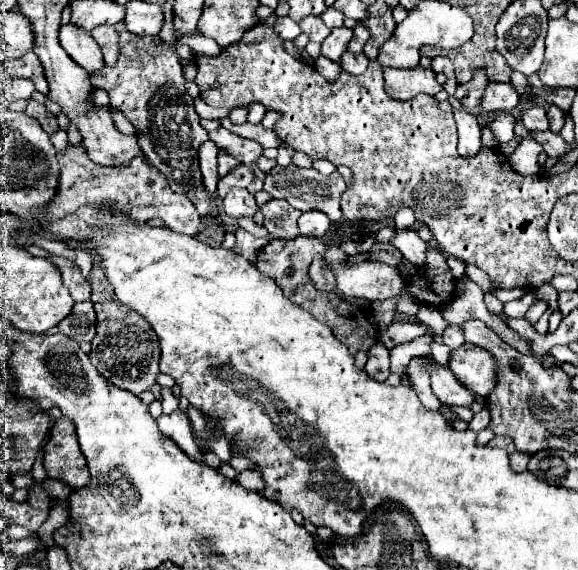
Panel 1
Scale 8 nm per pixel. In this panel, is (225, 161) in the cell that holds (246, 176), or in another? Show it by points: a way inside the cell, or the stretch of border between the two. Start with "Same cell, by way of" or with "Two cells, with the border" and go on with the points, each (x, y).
Two cells, with the border (219, 177), (225, 176), (226, 174), (228, 174), (228, 172), (231, 172), (236, 166), (239, 166), (239, 164)

